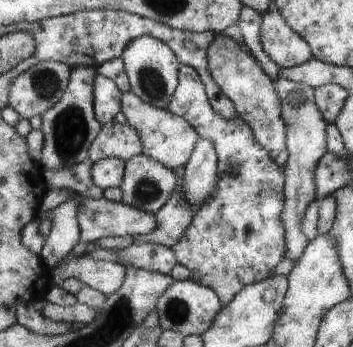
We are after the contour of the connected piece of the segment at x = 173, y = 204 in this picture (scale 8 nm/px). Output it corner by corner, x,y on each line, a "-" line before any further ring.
185,167
176,168
174,172
179,178
179,186
175,194
169,198
166,206
156,214
157,230
151,234
136,236
135,244
155,243
172,247
183,238
185,230
191,226
193,206
187,200
185,190
183,190

